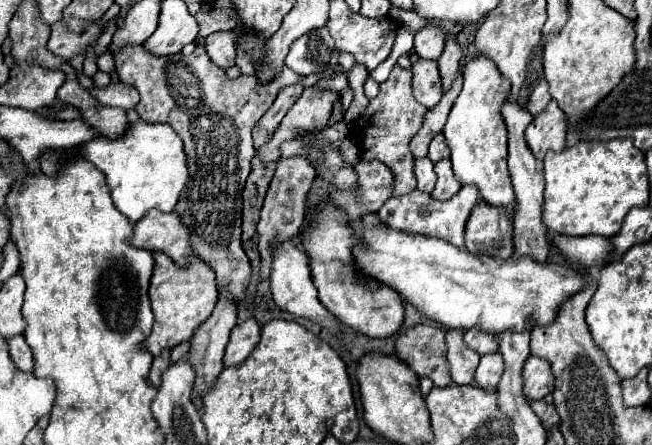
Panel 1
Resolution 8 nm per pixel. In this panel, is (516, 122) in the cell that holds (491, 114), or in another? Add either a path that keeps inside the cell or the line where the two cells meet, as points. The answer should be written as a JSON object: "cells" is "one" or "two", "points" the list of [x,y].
{"cells":"two","points":[[513,100],[507,101],[503,105],[501,113],[504,117],[505,125],[508,131],[508,170],[514,187],[515,202]]}

